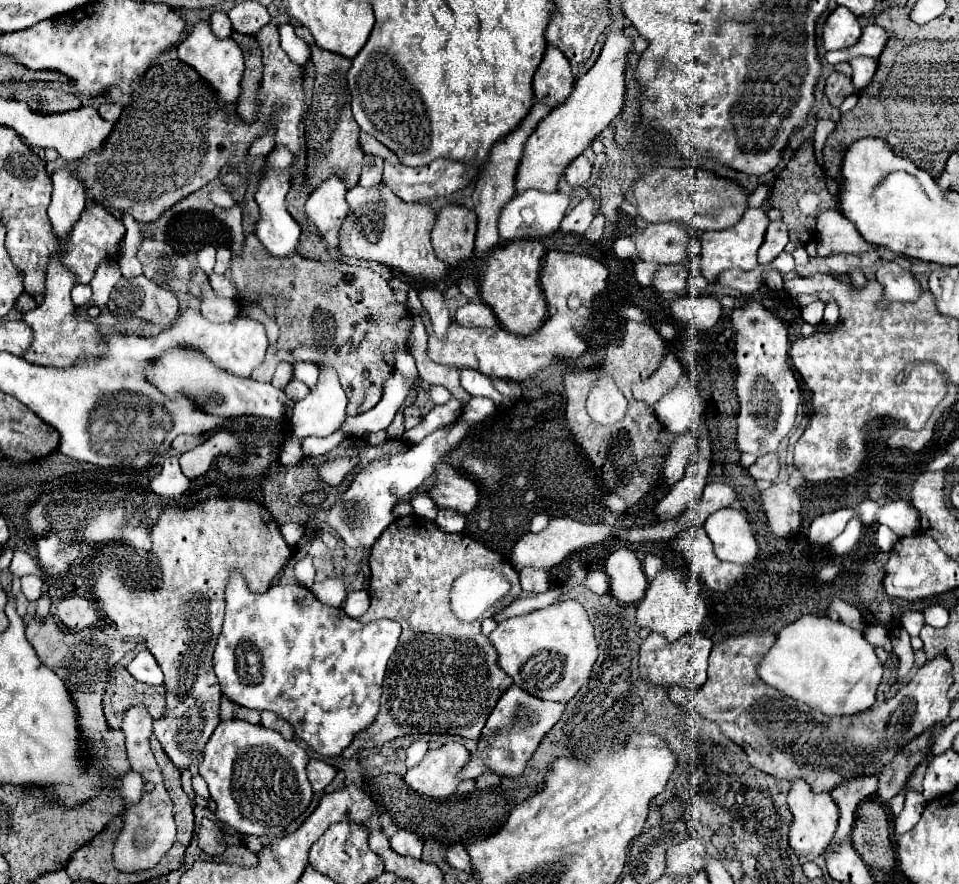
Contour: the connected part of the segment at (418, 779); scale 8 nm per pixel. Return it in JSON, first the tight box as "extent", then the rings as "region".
{"extent":[404,741,470,799],"region":[[[452,741],[438,749],[430,749],[416,767],[408,769],[404,781],[418,793],[434,799],[444,799],[454,795],[462,783],[460,773],[466,769],[468,761],[470,751],[462,743]]]}

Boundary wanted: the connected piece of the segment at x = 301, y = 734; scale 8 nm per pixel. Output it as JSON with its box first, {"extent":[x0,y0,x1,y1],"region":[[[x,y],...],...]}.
{"extent":[214,569,400,757],"region":[[[234,569],[228,577],[228,583],[226,583],[226,591],[224,591],[224,599],[226,599],[226,615],[224,615],[224,625],[222,625],[222,631],[218,635],[218,641],[216,641],[216,647],[214,647],[214,671],[216,671],[216,677],[220,681],[220,687],[222,687],[222,693],[242,705],[242,707],[248,707],[248,709],[258,709],[258,711],[274,711],[278,717],[282,717],[284,721],[288,721],[292,727],[294,727],[294,733],[298,739],[306,741],[316,753],[320,755],[326,755],[326,757],[334,757],[334,755],[340,755],[348,745],[350,741],[354,739],[354,735],[358,731],[362,731],[364,727],[368,727],[376,713],[378,713],[378,705],[380,705],[380,695],[382,695],[382,681],[384,681],[384,673],[386,673],[386,665],[388,665],[388,659],[392,657],[394,649],[396,649],[396,643],[398,643],[398,637],[400,637],[400,625],[390,621],[390,619],[380,619],[380,621],[372,621],[372,623],[360,623],[352,617],[348,617],[344,613],[342,607],[330,607],[330,605],[322,605],[312,593],[308,587],[302,587],[298,583],[292,583],[292,585],[272,585],[266,593],[252,593],[242,577],[242,571]]]}

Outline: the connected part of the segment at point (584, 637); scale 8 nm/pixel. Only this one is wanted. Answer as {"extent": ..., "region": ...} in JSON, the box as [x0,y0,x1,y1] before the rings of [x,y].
{"extent":[490,601,598,701],"region":[[[562,601],[528,615],[500,621],[490,633],[498,651],[498,665],[514,679],[514,685],[546,701],[570,701],[588,681],[598,657],[594,627],[578,601]]]}

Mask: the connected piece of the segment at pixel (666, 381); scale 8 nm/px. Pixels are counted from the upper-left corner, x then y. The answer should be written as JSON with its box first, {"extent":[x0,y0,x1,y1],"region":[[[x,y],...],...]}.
{"extent":[632,351,682,409],"region":[[[670,351],[664,357],[664,363],[660,365],[660,369],[652,377],[632,385],[632,395],[640,401],[646,401],[654,409],[658,399],[680,379],[680,375],[682,375],[682,365],[676,359],[676,355]]]}

